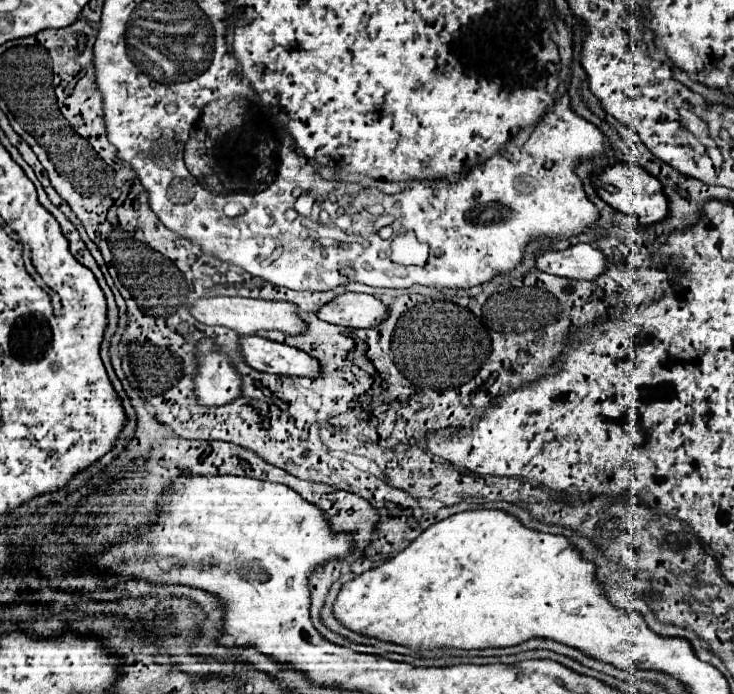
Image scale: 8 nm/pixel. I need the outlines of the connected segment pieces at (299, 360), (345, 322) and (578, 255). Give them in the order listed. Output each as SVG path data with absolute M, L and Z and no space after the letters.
M257 335L241 337L241 355L249 367L263 373L277 373L289 377L317 377L319 363L303 351L289 345L275 343Z
M343 293L333 301L319 307L317 317L321 321L343 325L343 327L375 327L387 315L385 305L373 295L365 293Z
M577 243L563 251L541 251L535 255L535 265L543 273L567 279L597 279L605 269L605 257L589 243Z

